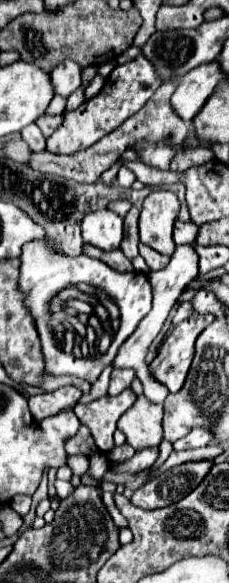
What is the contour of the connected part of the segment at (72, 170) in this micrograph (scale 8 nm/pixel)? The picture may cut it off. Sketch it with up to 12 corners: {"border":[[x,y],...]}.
{"border":[[163,83],[131,119],[73,155],[33,153],[31,167],[95,183],[139,141],[181,145],[189,123]]}

